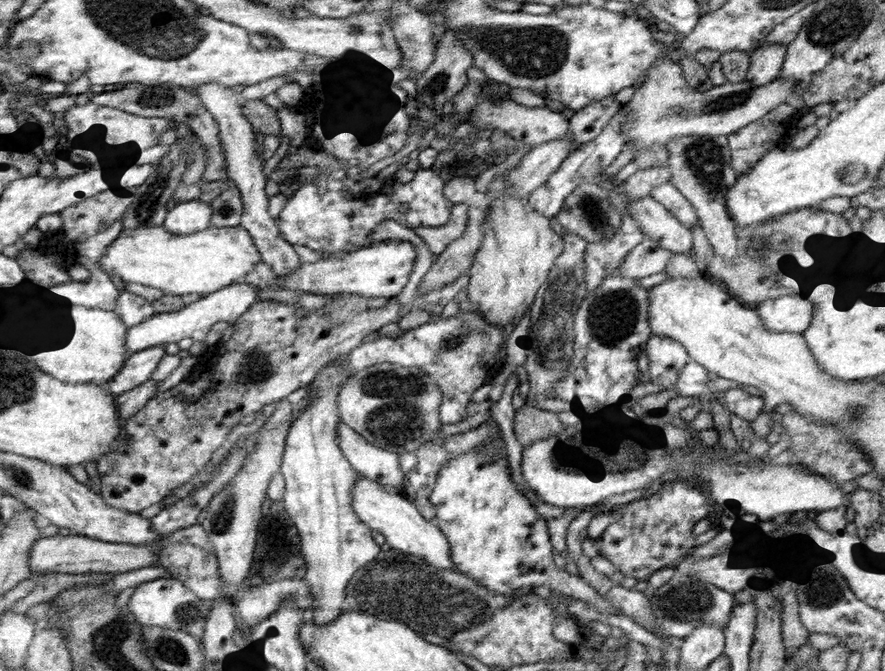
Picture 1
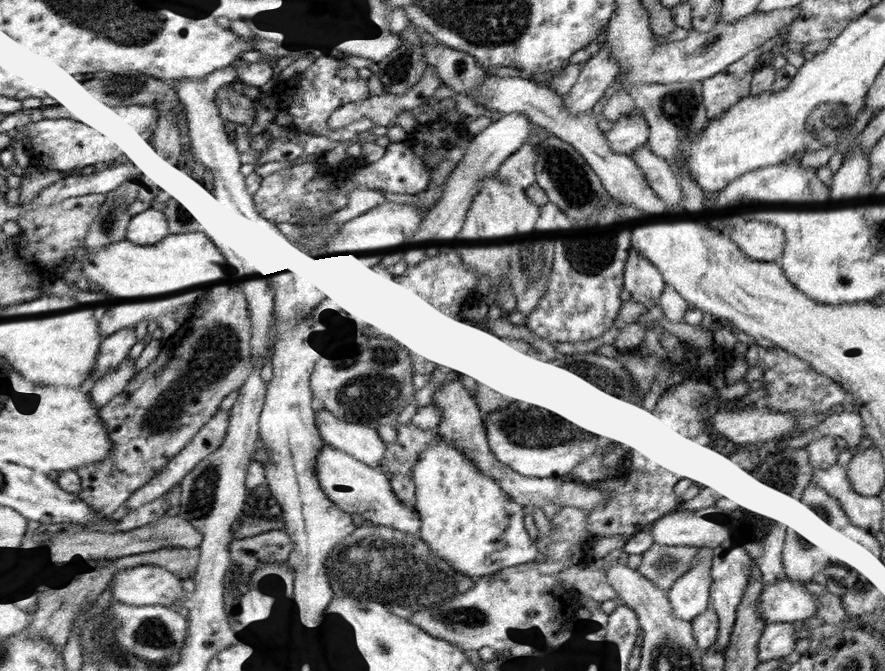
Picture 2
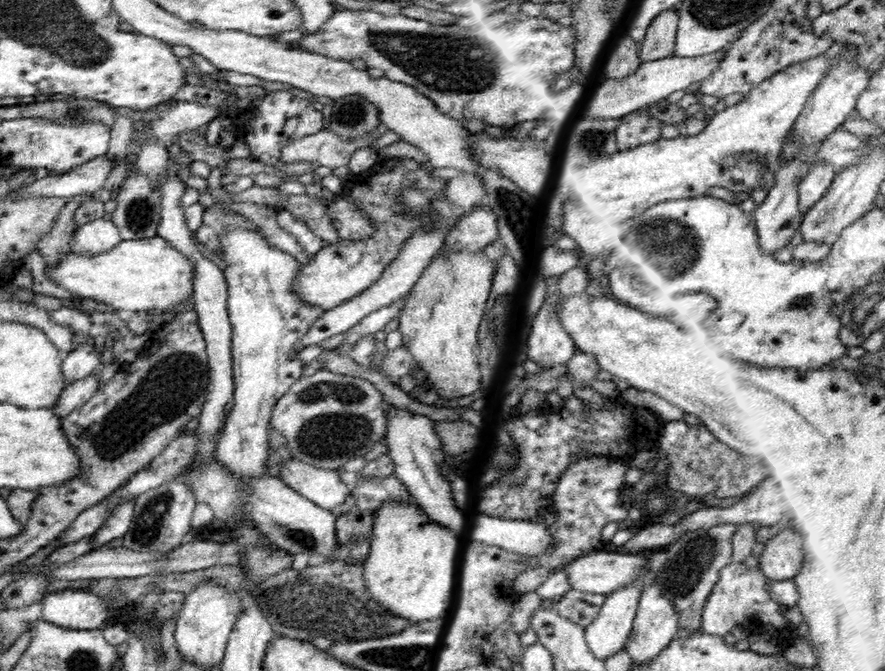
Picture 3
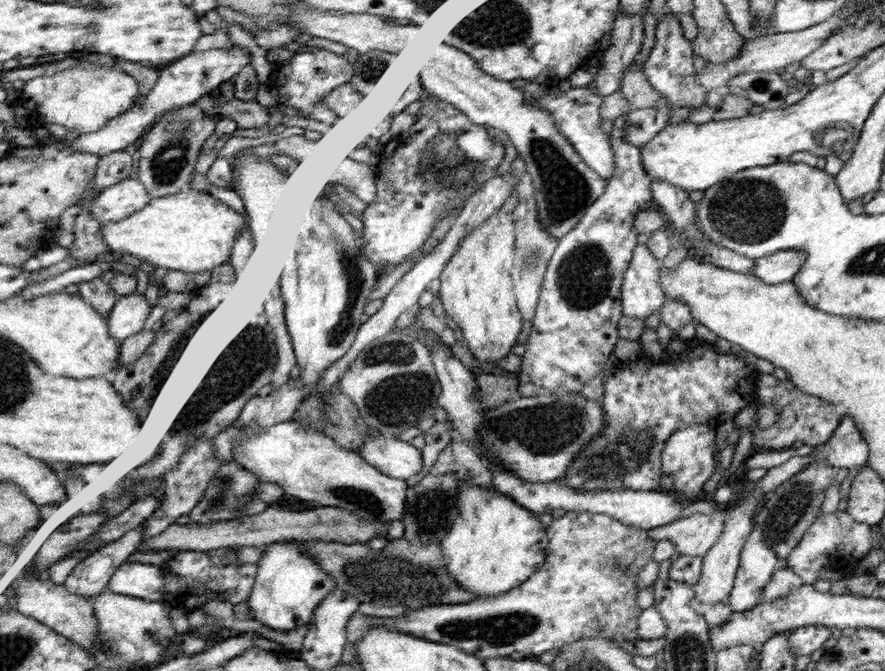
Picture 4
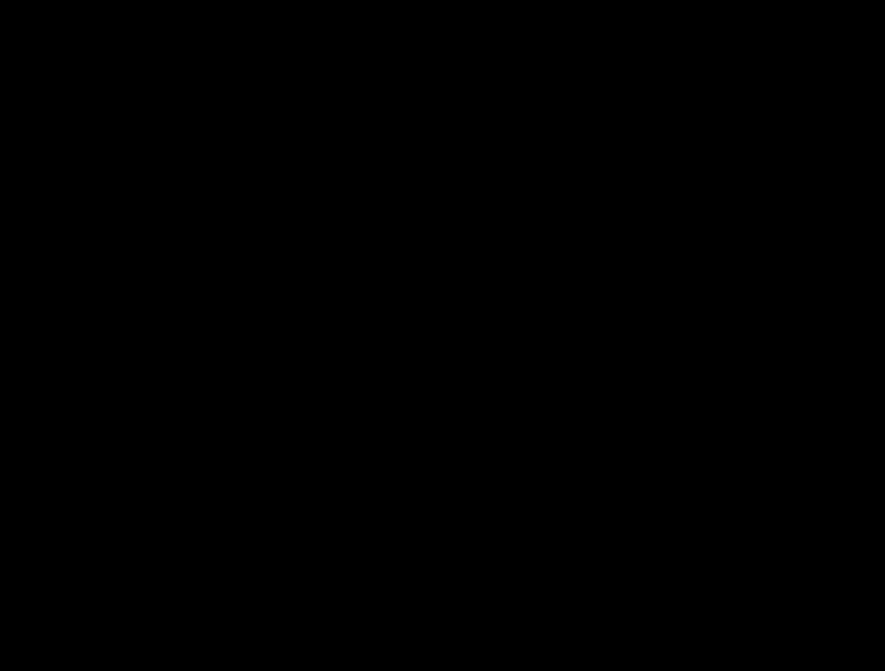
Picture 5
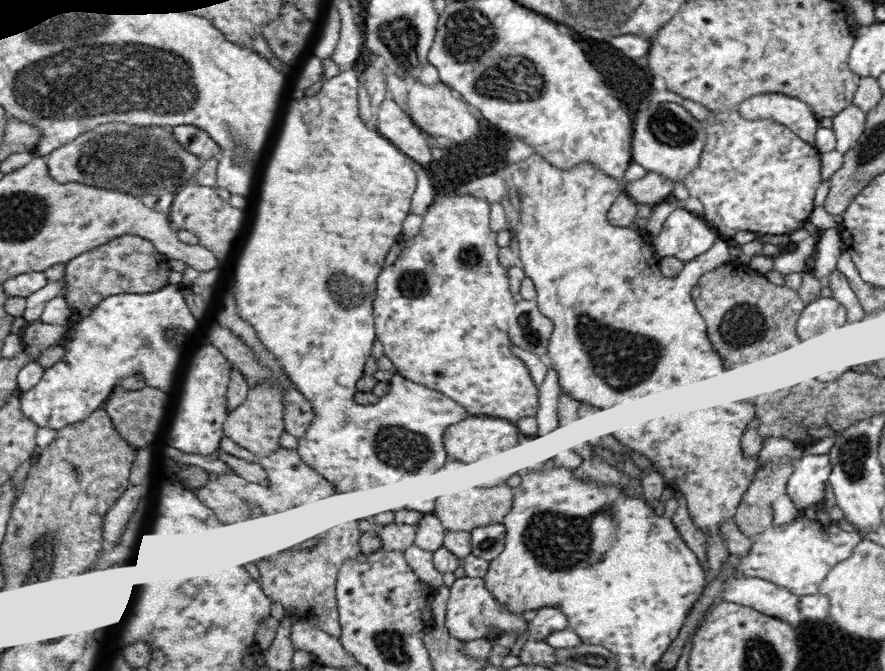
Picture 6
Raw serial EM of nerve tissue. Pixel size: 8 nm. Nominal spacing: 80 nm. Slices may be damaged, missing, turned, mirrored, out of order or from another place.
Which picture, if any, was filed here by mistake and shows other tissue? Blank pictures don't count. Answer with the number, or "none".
6

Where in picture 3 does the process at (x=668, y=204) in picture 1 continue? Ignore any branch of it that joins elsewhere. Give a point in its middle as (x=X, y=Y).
(x=595, y=239)

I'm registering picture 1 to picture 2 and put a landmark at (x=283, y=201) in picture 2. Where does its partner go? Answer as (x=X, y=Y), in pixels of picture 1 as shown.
(x=304, y=224)

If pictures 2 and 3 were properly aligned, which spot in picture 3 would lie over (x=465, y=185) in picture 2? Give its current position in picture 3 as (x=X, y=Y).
(x=422, y=236)

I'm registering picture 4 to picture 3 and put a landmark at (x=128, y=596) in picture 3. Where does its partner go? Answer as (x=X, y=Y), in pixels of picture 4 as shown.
(x=200, y=571)

